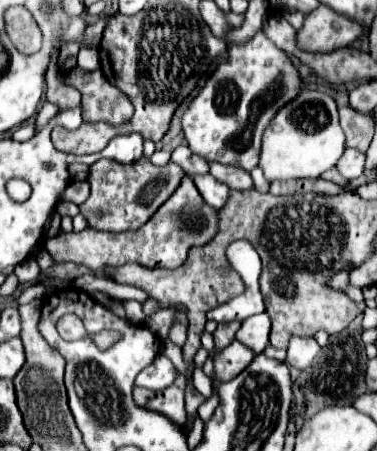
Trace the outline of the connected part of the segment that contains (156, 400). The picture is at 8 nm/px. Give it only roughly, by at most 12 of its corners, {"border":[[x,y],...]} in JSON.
{"border":[[185,376],[165,390],[133,388],[137,406],[185,424]]}

